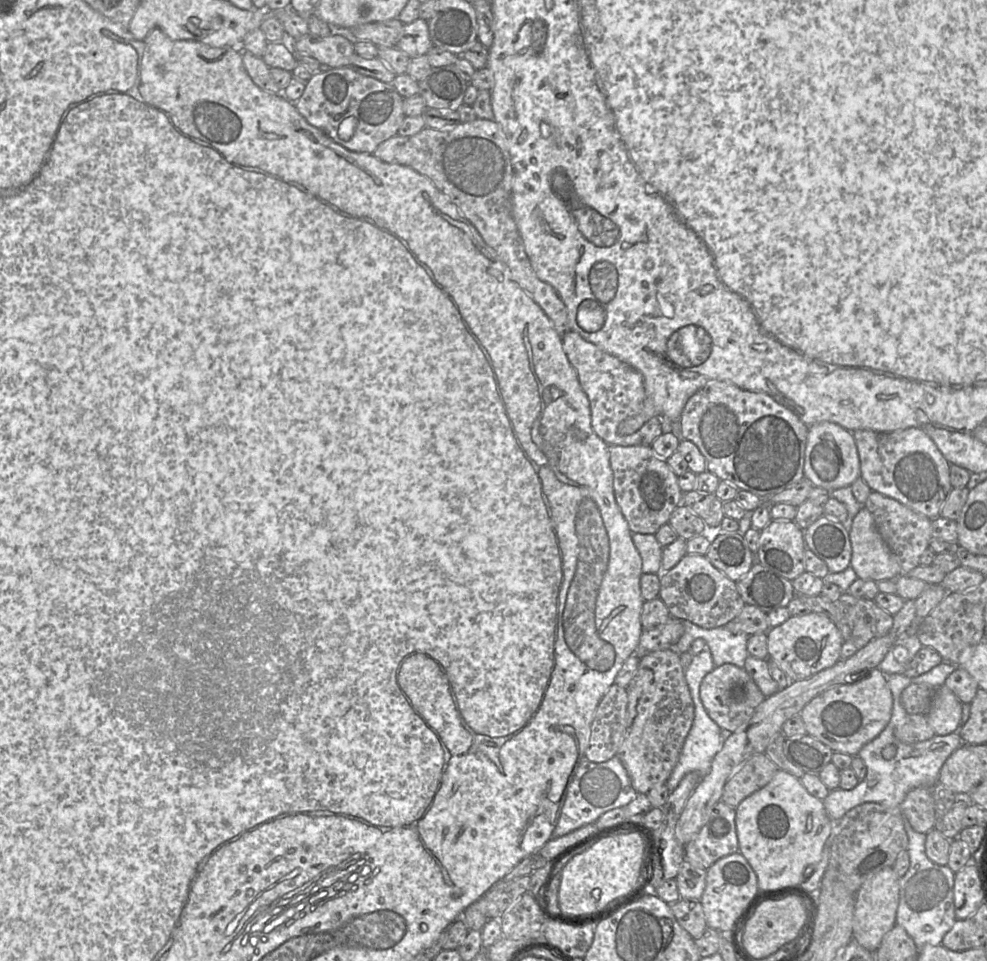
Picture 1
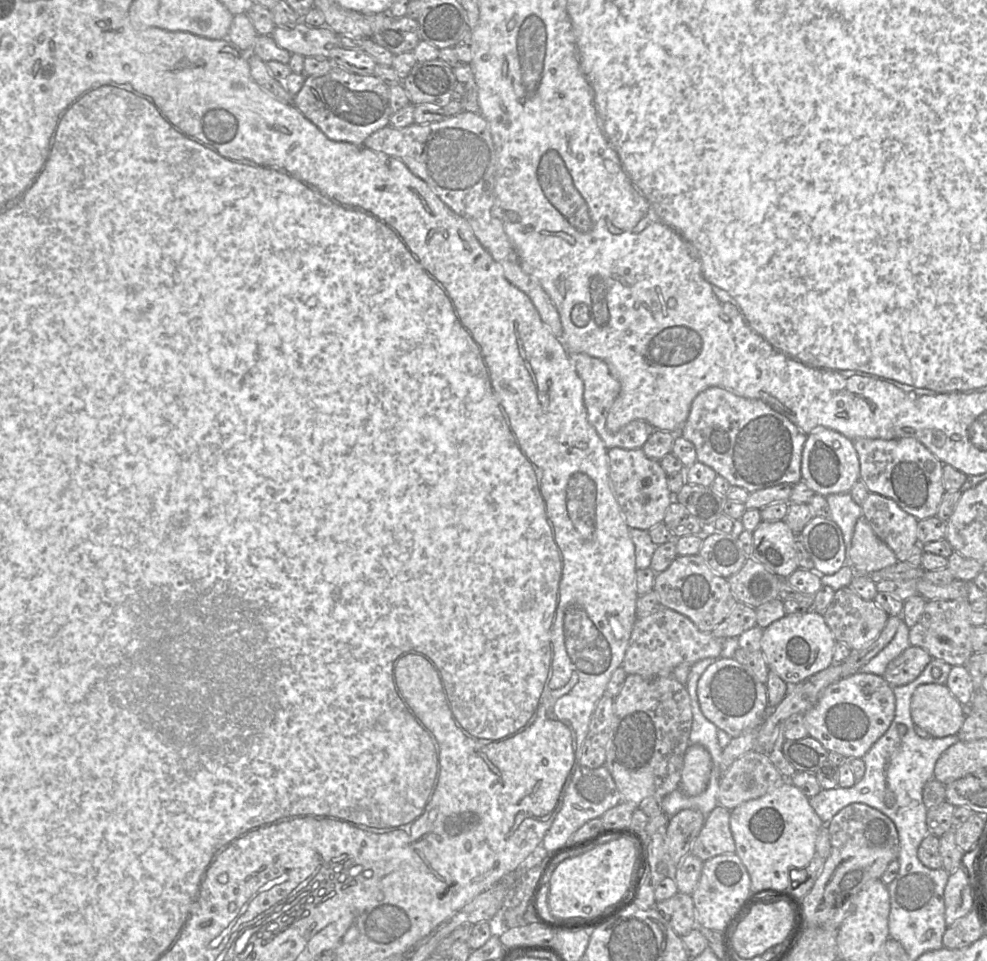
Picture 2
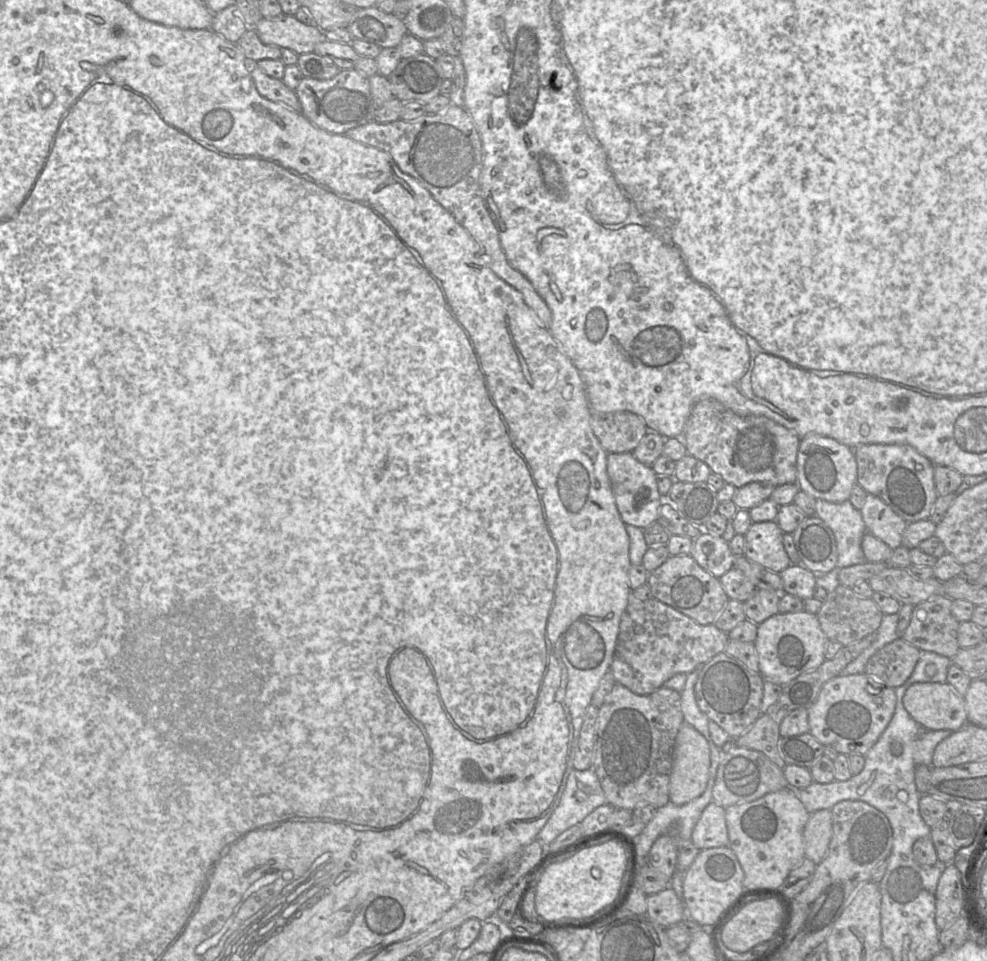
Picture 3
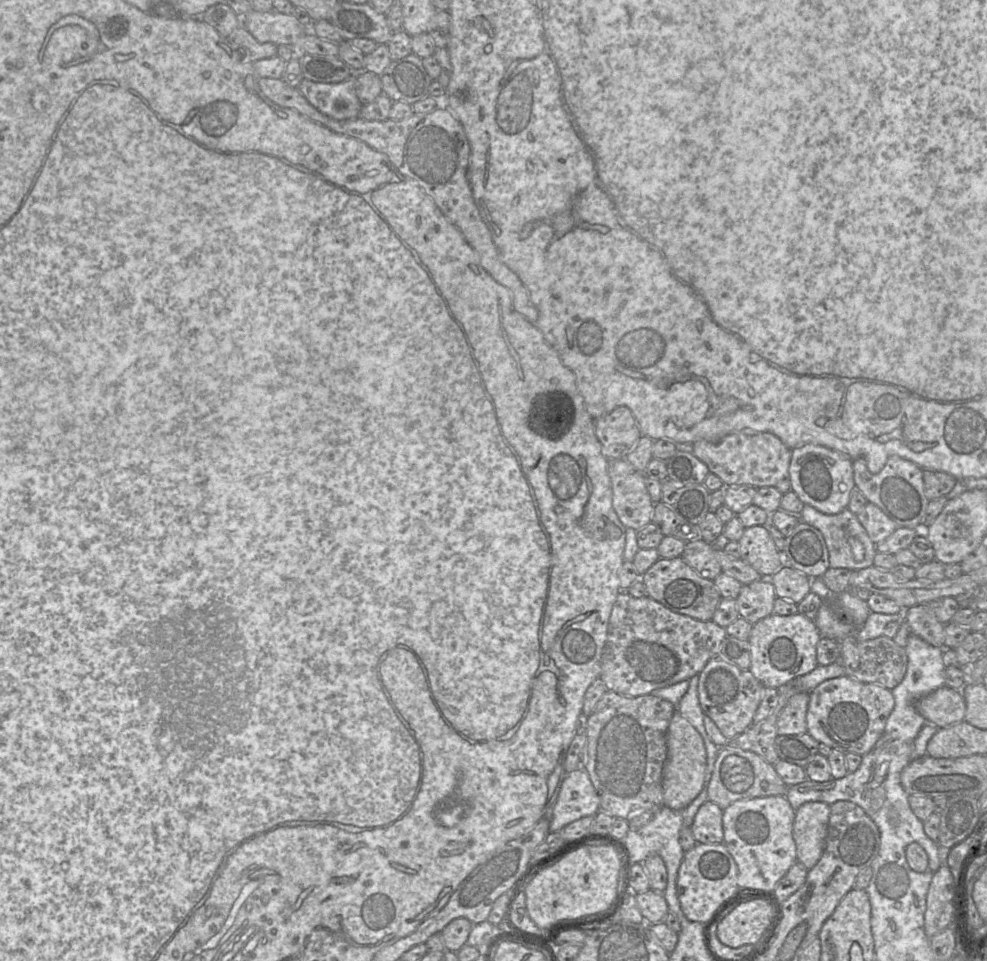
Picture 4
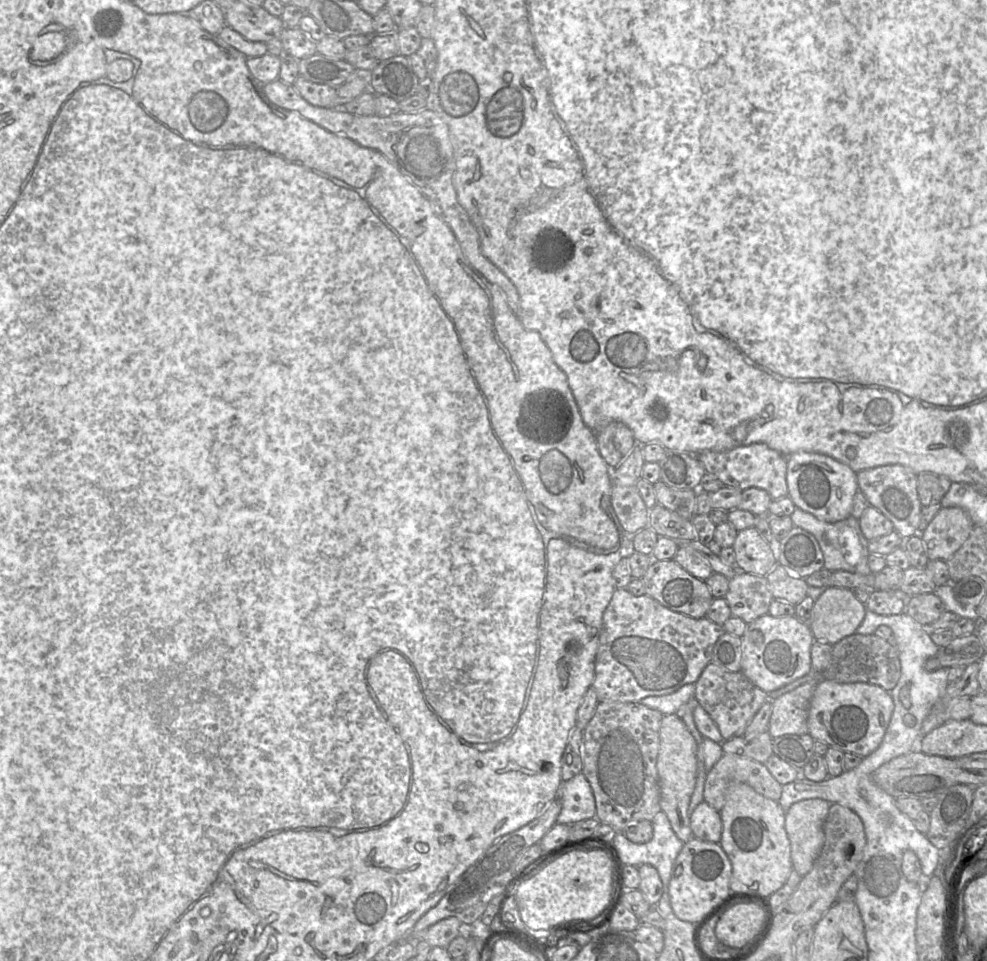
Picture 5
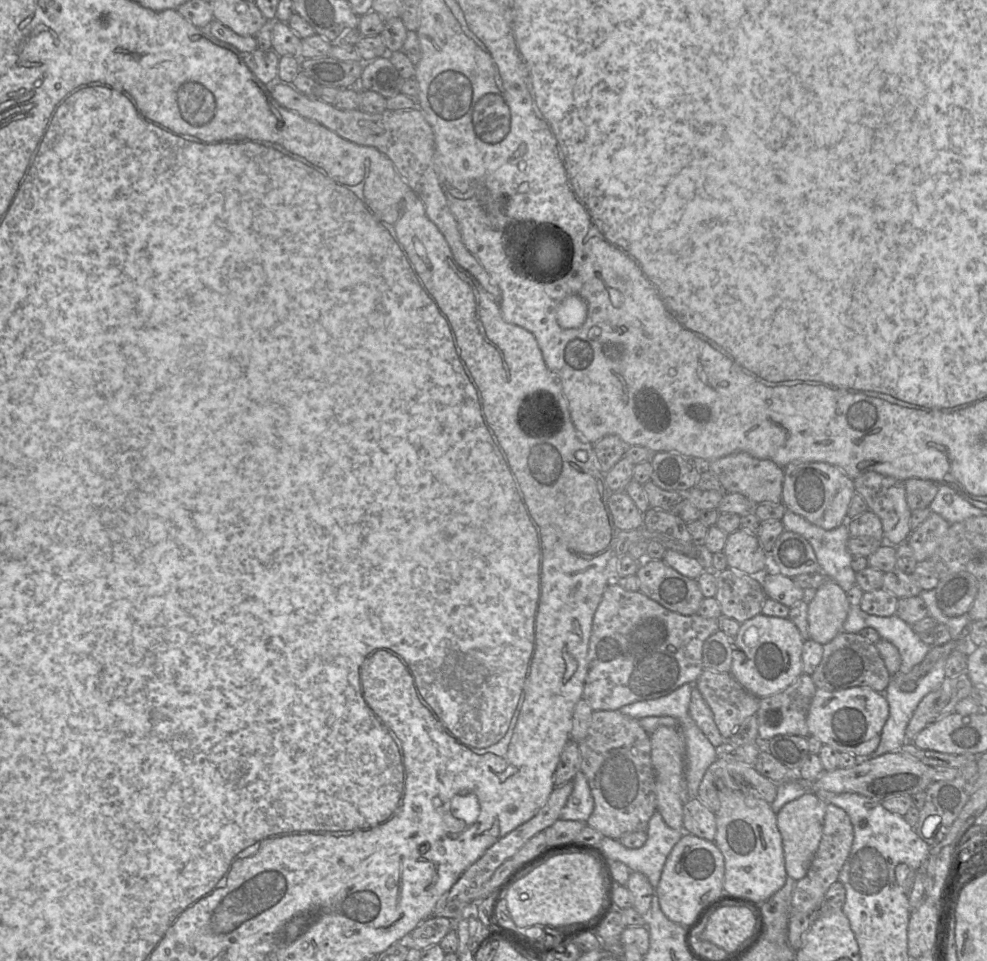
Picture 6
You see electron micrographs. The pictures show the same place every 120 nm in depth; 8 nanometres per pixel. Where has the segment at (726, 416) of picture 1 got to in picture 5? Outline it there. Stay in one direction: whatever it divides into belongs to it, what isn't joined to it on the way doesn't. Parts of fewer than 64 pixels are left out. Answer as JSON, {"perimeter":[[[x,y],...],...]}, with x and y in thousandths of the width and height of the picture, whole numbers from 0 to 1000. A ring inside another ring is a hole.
{"perimeter":[[[774,461],[750,463],[737,469],[711,469],[707,479],[716,492],[724,494],[734,506],[750,510],[766,507],[775,510],[782,519],[798,515],[796,502],[797,476]]]}

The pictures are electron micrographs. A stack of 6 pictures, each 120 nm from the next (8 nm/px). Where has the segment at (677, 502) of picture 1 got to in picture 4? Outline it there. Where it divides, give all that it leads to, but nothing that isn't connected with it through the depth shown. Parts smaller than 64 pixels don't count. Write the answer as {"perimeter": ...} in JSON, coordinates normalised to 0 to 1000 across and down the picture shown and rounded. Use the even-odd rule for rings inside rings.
{"perimeter":[[[633,477],[616,479],[616,491],[621,511],[621,530],[629,544],[644,553],[661,543],[663,525],[653,505],[652,492],[646,490]]]}

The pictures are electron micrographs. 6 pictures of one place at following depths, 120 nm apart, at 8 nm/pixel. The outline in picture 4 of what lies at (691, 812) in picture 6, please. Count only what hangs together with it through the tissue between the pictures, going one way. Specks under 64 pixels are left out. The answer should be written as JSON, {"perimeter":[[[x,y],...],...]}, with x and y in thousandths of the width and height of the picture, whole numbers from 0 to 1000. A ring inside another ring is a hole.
{"perimeter":[[[715,834],[709,839],[700,858],[700,865],[705,877],[733,877],[732,849],[733,843],[720,834]]]}

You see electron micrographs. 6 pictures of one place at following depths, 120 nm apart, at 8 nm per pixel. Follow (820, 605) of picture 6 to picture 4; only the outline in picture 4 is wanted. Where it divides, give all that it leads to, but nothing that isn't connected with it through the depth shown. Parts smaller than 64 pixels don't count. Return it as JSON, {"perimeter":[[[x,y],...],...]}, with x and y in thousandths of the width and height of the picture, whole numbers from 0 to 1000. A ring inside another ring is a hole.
{"perimeter":[[[857,614],[844,618],[843,629],[835,626],[825,645],[832,664],[852,667],[865,662],[883,636],[878,625]]]}

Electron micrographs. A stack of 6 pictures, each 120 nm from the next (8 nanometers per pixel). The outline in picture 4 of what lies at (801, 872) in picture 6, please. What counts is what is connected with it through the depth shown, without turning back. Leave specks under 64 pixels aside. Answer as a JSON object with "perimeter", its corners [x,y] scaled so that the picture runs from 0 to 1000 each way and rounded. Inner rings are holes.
{"perimeter":[[[817,835],[805,843],[803,872],[807,896],[822,905],[832,893],[839,864],[841,838]]]}

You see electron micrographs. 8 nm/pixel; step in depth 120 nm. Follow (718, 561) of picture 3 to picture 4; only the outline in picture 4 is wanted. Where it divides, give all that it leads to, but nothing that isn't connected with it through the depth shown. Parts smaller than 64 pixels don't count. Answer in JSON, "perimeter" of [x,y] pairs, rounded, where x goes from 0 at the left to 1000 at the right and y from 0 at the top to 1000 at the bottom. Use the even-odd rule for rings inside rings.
{"perimeter":[[[711,560],[695,564],[690,581],[715,602],[723,604],[732,595],[723,568]]]}

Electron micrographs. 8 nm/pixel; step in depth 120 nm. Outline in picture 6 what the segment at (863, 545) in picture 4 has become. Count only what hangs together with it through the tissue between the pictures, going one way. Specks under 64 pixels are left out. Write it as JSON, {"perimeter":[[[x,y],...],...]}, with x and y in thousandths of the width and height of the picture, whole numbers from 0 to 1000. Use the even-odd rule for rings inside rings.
{"perimeter":[[[796,531],[791,540],[794,552],[814,558],[823,568],[831,594],[846,605],[858,618],[867,609],[867,595],[862,589],[863,576],[858,571],[861,555],[858,545],[837,552],[814,537]]]}

